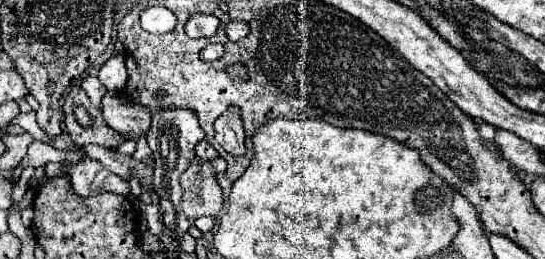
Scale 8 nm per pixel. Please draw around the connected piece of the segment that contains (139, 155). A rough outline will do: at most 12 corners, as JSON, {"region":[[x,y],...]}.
{"region":[[145,136],[137,141],[133,157],[150,163],[152,152],[147,145]]}

